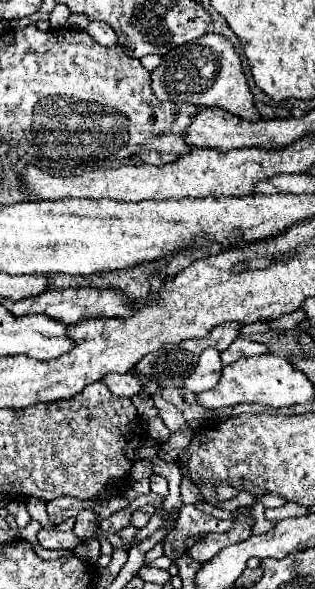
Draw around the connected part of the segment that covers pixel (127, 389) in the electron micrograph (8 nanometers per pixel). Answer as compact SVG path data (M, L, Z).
M108 373L108 375L104 375L102 381L114 395L121 398L134 397L142 389L142 383L134 373Z

